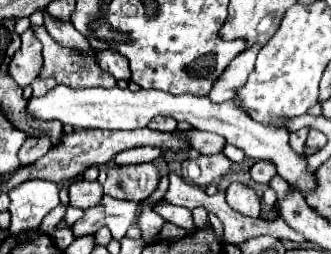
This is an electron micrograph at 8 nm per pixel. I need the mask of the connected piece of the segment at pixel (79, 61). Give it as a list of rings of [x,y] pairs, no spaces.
[[[42,26],[36,28],[36,36],[44,44],[44,66],[40,70],[40,78],[54,76],[58,84],[70,88],[114,88],[116,80],[104,72],[96,62],[96,50],[78,52],[74,48],[60,46]]]

